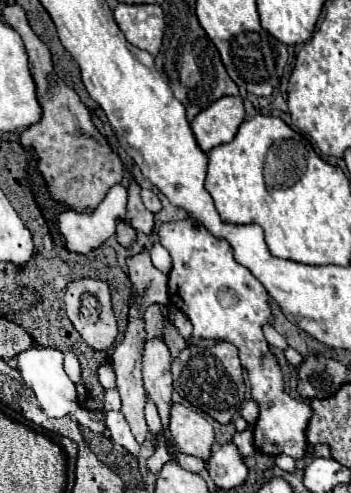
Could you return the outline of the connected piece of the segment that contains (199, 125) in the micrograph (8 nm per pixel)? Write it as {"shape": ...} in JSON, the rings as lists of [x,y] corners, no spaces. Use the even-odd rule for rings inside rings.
{"shape":[[[239,96],[219,98],[217,102],[213,102],[213,106],[205,108],[191,122],[191,130],[197,140],[197,146],[203,152],[209,152],[219,144],[231,142],[243,118],[245,118],[245,108]]]}

